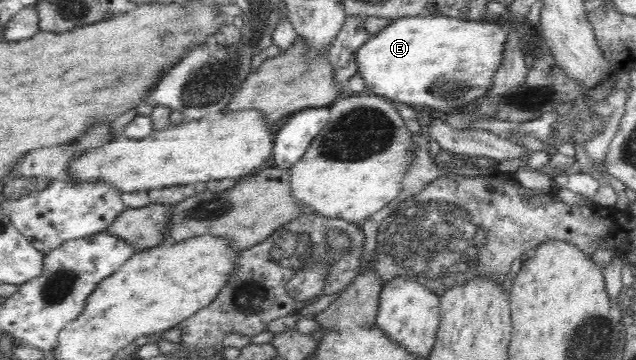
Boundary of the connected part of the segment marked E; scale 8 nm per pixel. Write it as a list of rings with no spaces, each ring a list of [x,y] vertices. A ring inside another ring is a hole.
[[[403,17],[394,19],[357,50],[357,72],[364,80],[366,93],[385,97],[396,104],[407,104],[426,112],[452,113],[479,104],[489,94],[494,76],[503,60],[504,44],[510,25],[506,19],[496,22],[473,22],[463,18]]]

